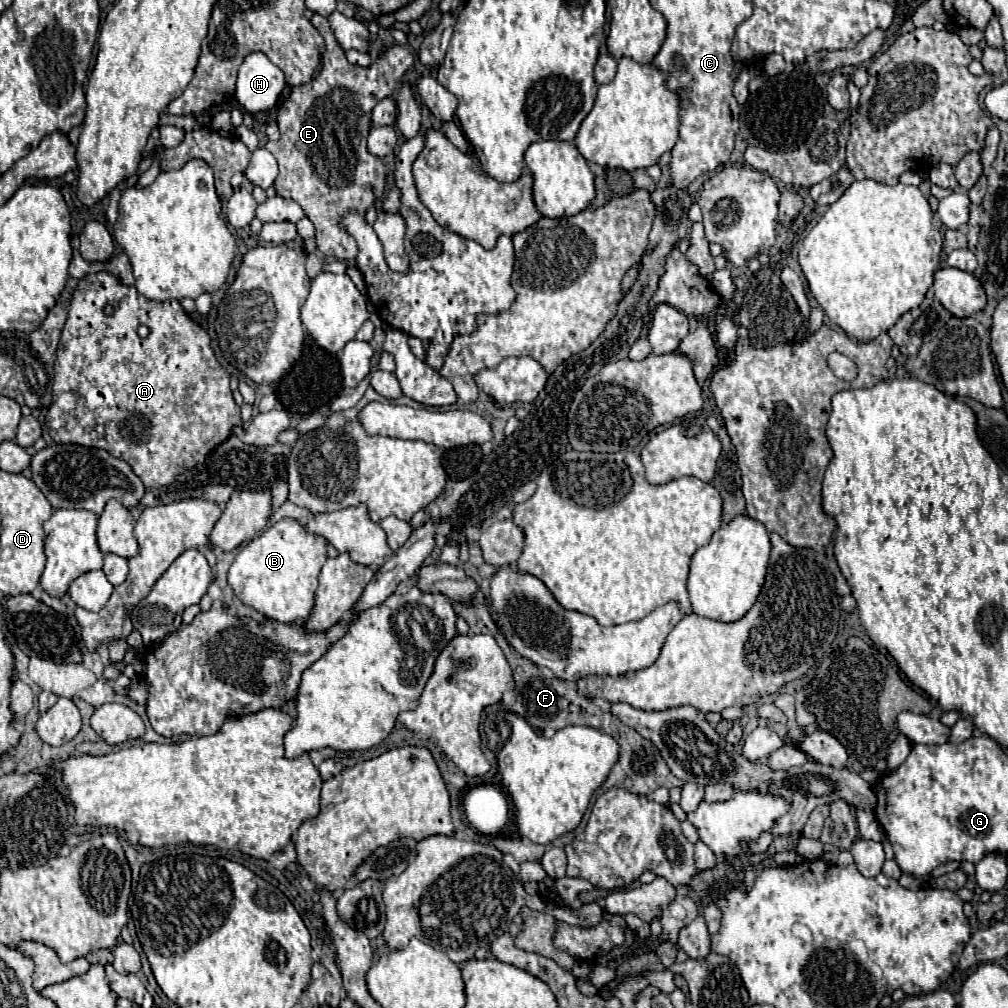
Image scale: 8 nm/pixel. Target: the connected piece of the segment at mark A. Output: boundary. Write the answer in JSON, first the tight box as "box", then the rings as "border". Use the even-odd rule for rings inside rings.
{"box":[47,271,243,489],"border":[[[107,271],[87,275],[73,293],[67,323],[57,347],[53,393],[79,395],[75,409],[65,411],[55,405],[57,413],[47,413],[47,427],[53,441],[79,443],[109,451],[113,457],[119,457],[133,467],[133,471],[145,483],[145,489],[157,489],[173,483],[181,471],[203,463],[205,457],[231,435],[233,425],[243,425],[239,407],[235,405],[233,393],[229,389],[229,373],[223,371],[215,359],[207,331],[183,311],[179,301],[151,301],[137,293],[135,287],[121,285],[119,279]],[[139,325],[149,327],[149,335],[145,339],[137,335]],[[105,383],[115,393],[115,411],[107,425],[97,425],[93,421],[93,413],[85,407],[83,395],[91,385]],[[55,417],[61,417],[63,421],[59,429],[51,427]]]}

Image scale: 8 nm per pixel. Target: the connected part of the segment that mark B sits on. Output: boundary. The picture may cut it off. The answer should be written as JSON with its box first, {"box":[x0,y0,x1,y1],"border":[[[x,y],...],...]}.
{"box":[229,519,327,623],"border":[[[281,519],[263,535],[253,537],[229,569],[229,585],[247,607],[279,623],[305,621],[313,609],[317,575],[327,559],[327,539],[307,533],[295,519]]]}

